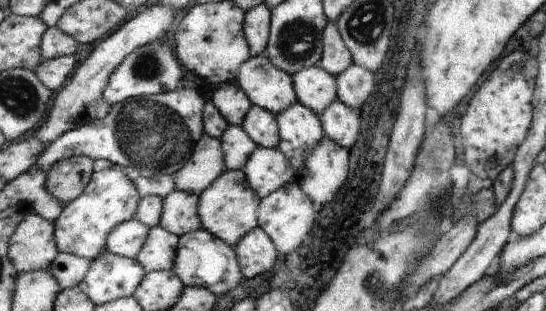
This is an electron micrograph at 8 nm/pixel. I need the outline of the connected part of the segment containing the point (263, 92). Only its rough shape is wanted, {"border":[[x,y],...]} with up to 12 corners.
{"border":[[251,56],[237,85],[281,114],[297,103],[293,75]]}

